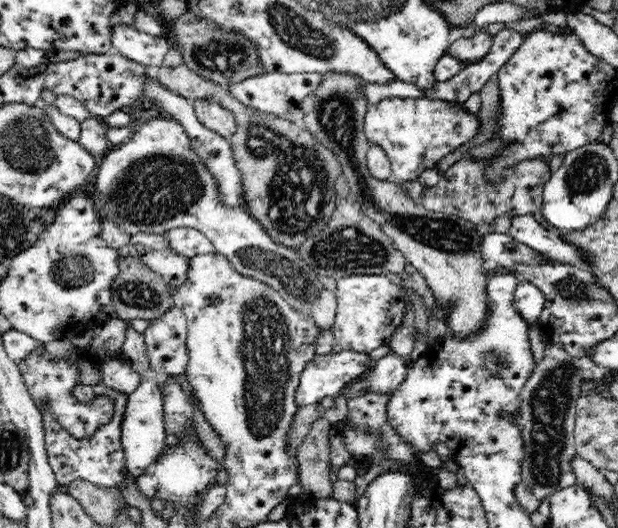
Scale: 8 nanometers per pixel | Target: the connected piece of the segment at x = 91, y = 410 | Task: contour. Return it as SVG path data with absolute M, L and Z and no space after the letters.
M37 342L34 348L27 353L21 360L16 361L18 371L21 372L22 382L25 383L27 391L33 402L37 404L40 410L45 410L46 414L50 414L56 420L58 426L67 430L67 434L77 440L89 440L97 429L106 425L114 414L114 399L108 395L102 394L92 398L91 401L82 403L71 394L72 388L83 378L80 377L79 370L75 360L83 359L89 361L99 371L102 367L112 360L111 353L105 353L101 349L95 349L91 343L84 348L75 347L75 354L67 360L50 360L45 352L44 343Z

